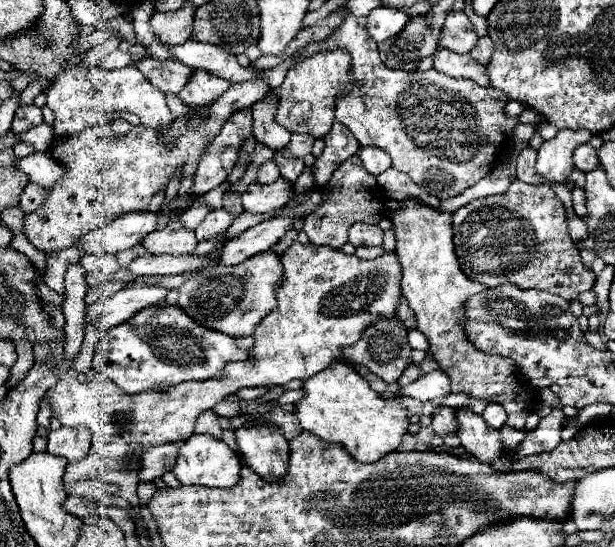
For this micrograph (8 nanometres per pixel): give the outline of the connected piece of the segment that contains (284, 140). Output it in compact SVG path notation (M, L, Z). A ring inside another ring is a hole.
M274 90L266 92L266 96L252 108L256 116L254 138L270 146L272 150L284 148L290 142L290 132L276 122L276 110L278 110L278 96L274 94Z

